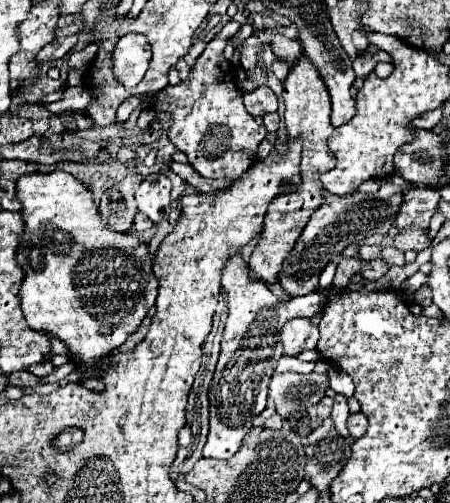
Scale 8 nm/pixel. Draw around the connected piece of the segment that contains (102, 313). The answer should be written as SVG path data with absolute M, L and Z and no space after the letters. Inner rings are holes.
M55 170L51 174L25 174L19 178L17 182L17 198L23 202L23 220L25 220L25 232L23 232L23 238L21 238L21 244L19 244L19 250L17 250L17 262L19 266L23 268L25 272L25 280L23 280L23 286L21 286L21 306L23 306L23 314L25 314L25 320L29 322L29 326L37 332L45 332L45 334L53 334L57 336L69 350L69 360L77 364L77 368L83 372L81 376L81 384L93 392L101 392L105 388L105 384L101 382L101 374L97 370L99 364L105 364L105 366L111 366L111 352L115 348L119 348L121 344L127 342L127 338L141 326L143 318L147 316L149 308L155 304L155 298L157 298L157 290L159 290L159 280L155 278L153 274L153 260L155 256L149 252L149 246L139 240L139 236L131 234L131 232L115 232L107 226L107 222L101 218L99 210L97 210L97 204L95 204L95 198L93 198L93 192L81 182L77 180L75 176L67 174L67 172L61 172L61 170ZM85 258L85 270L81 270L81 296L79 296L79 284L77 284L77 268L79 268L79 262L83 262Z

